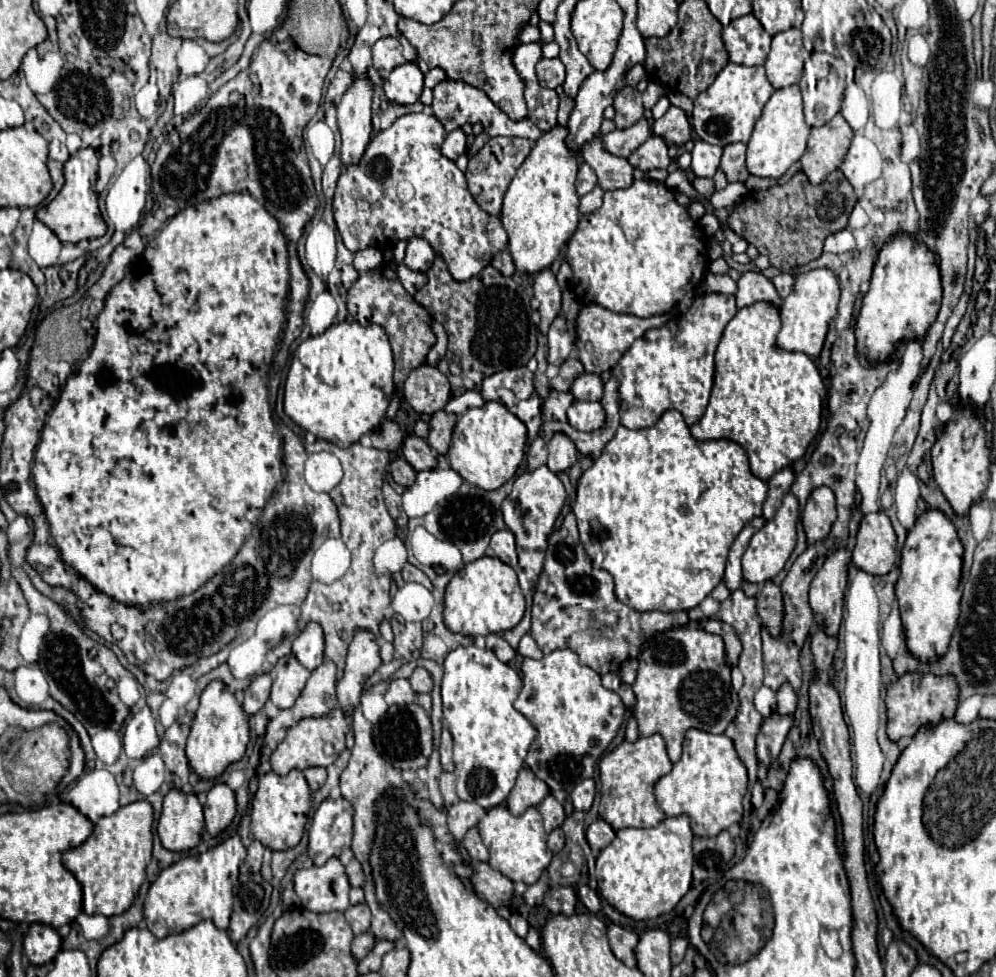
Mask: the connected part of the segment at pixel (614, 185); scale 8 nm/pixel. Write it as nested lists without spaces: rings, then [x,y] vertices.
[[[596,134],[594,140],[586,142],[580,150],[580,156],[598,176],[598,186],[602,190],[626,188],[634,180],[634,168],[626,158],[610,154],[602,144],[602,134]]]

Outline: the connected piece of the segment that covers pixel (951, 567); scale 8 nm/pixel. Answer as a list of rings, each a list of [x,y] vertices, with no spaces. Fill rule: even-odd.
[[[928,508],[916,518],[912,530],[908,530],[900,578],[896,582],[896,598],[900,604],[902,624],[906,630],[906,644],[912,656],[918,660],[936,660],[946,652],[954,626],[960,614],[960,572],[962,572],[964,546],[958,538],[956,526],[946,518],[942,510]]]

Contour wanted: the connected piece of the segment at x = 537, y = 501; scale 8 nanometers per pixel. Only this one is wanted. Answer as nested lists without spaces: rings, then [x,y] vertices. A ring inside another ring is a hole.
[[[540,466],[532,472],[524,472],[522,476],[518,476],[512,492],[502,502],[504,522],[518,542],[518,560],[520,562],[516,566],[516,574],[520,580],[520,588],[524,592],[524,596],[528,596],[528,600],[530,600],[530,594],[536,588],[536,582],[544,570],[544,556],[546,556],[546,548],[548,548],[548,538],[554,530],[554,522],[560,516],[564,502],[566,502],[564,484],[558,480],[558,476],[554,472],[548,470],[548,466]]]

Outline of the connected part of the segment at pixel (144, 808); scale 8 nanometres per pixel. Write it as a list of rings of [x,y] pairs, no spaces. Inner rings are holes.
[[[148,800],[132,802],[122,806],[112,816],[100,818],[84,844],[68,850],[62,856],[64,866],[82,886],[82,904],[86,914],[104,914],[110,918],[126,912],[132,906],[146,878],[146,866],[152,856],[152,822],[152,804]]]

